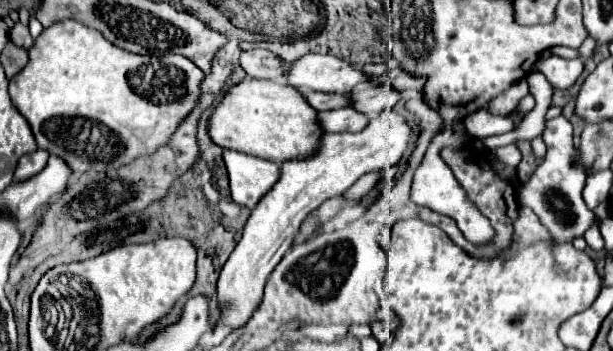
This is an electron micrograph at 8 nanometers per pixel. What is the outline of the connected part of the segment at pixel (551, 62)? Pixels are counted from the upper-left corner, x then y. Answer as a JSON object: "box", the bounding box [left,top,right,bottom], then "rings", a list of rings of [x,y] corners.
{"box":[537,57,583,89],"rings":[[[547,57],[547,59],[537,61],[537,69],[547,77],[551,87],[569,89],[583,73],[583,61],[581,59]]]}

